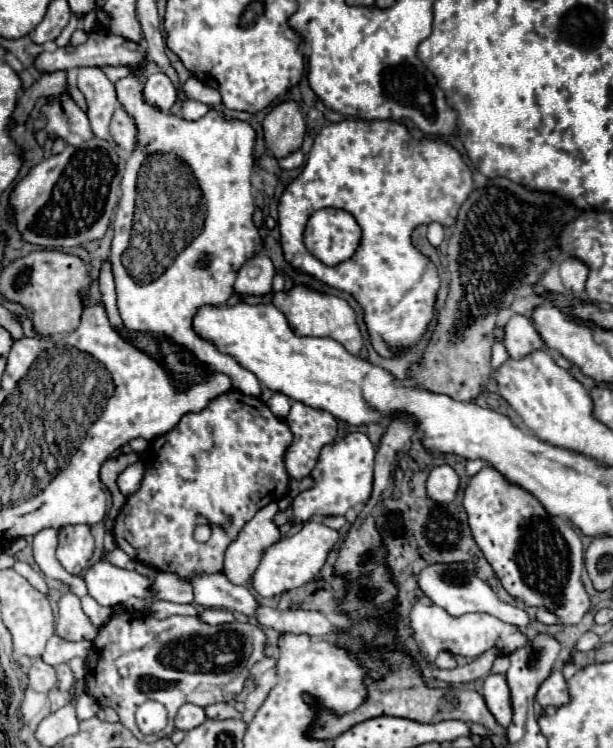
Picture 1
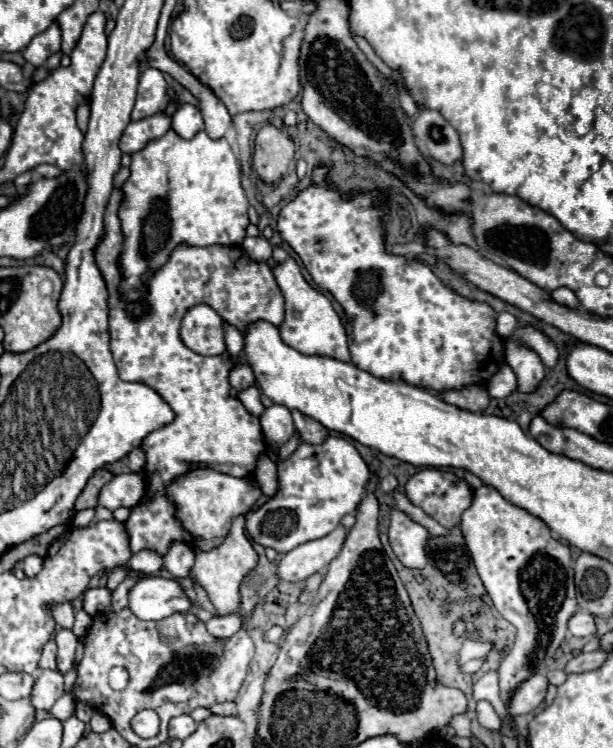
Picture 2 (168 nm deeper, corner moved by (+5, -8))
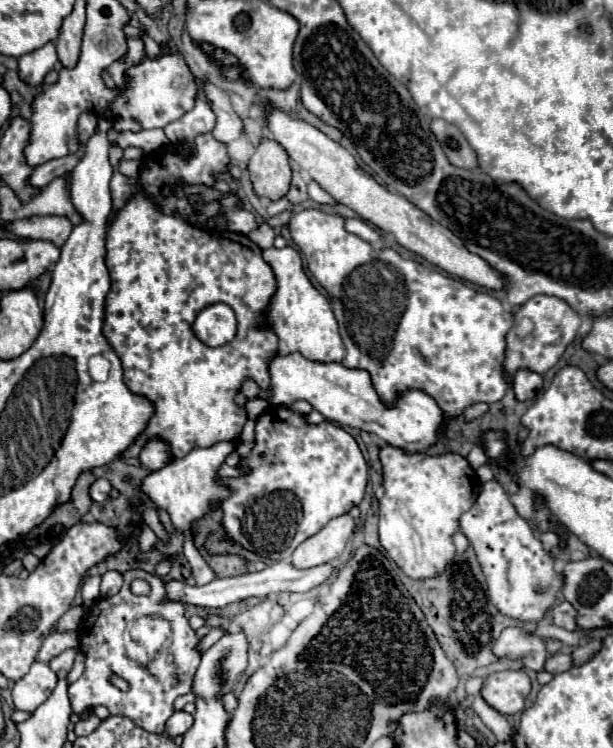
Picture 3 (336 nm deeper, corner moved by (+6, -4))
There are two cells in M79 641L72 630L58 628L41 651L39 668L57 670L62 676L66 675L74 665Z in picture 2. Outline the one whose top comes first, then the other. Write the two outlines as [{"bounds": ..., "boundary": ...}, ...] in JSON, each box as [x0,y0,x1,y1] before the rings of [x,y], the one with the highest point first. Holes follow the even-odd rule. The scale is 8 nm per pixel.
[{"bounds":[54,628,80,676],"boundary":[[[58,628],[54,634],[54,638],[57,644],[56,670],[63,676],[74,665],[74,655],[80,640],[72,633],[72,630],[64,628]]]},{"bounds":[39,638,57,670],"boundary":[[[55,638],[48,640],[48,643],[44,645],[44,648],[41,651],[39,668],[40,669],[52,669],[56,670],[57,663],[57,644]]]}]

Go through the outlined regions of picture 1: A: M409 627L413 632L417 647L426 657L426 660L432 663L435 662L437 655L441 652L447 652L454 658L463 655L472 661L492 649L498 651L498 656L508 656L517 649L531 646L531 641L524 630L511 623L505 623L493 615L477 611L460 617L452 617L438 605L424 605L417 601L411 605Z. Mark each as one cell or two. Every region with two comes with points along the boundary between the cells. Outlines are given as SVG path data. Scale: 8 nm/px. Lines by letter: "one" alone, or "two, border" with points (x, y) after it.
A: one

